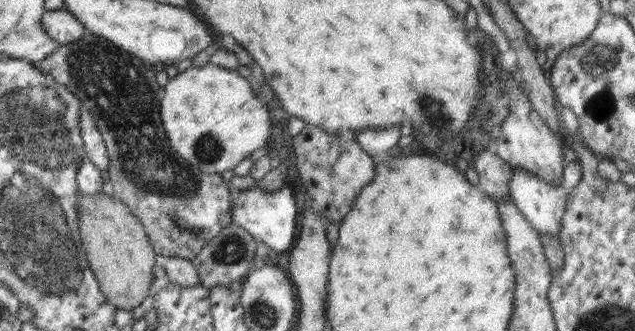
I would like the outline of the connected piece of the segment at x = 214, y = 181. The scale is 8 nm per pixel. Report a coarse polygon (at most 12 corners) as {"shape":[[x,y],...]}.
{"shape":[[90,32],[34,63],[90,107],[113,195],[194,259],[232,190],[172,152],[156,66]]}

